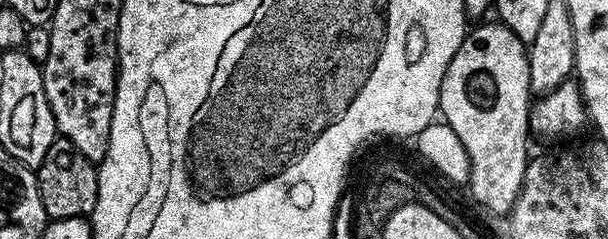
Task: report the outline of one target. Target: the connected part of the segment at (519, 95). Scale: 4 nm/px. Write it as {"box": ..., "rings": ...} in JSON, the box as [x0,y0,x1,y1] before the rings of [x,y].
{"box":[439,20,530,215],"rings":[[[499,20],[481,21],[465,33],[454,60],[446,68],[446,76],[440,85],[439,113],[462,140],[466,156],[470,160],[470,187],[472,194],[492,214],[507,215],[516,203],[518,192],[522,188],[524,173],[528,167],[530,151],[530,91],[528,88],[528,51],[526,44],[510,32]]]}

